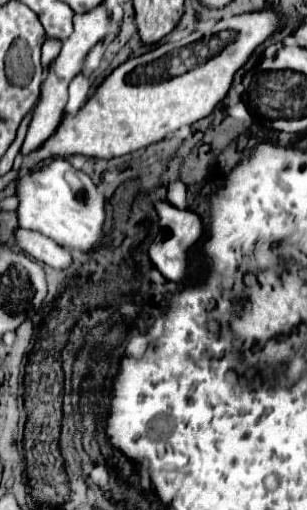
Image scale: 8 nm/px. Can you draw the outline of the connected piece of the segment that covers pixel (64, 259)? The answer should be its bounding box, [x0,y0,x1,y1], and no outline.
[16,229,74,269]

